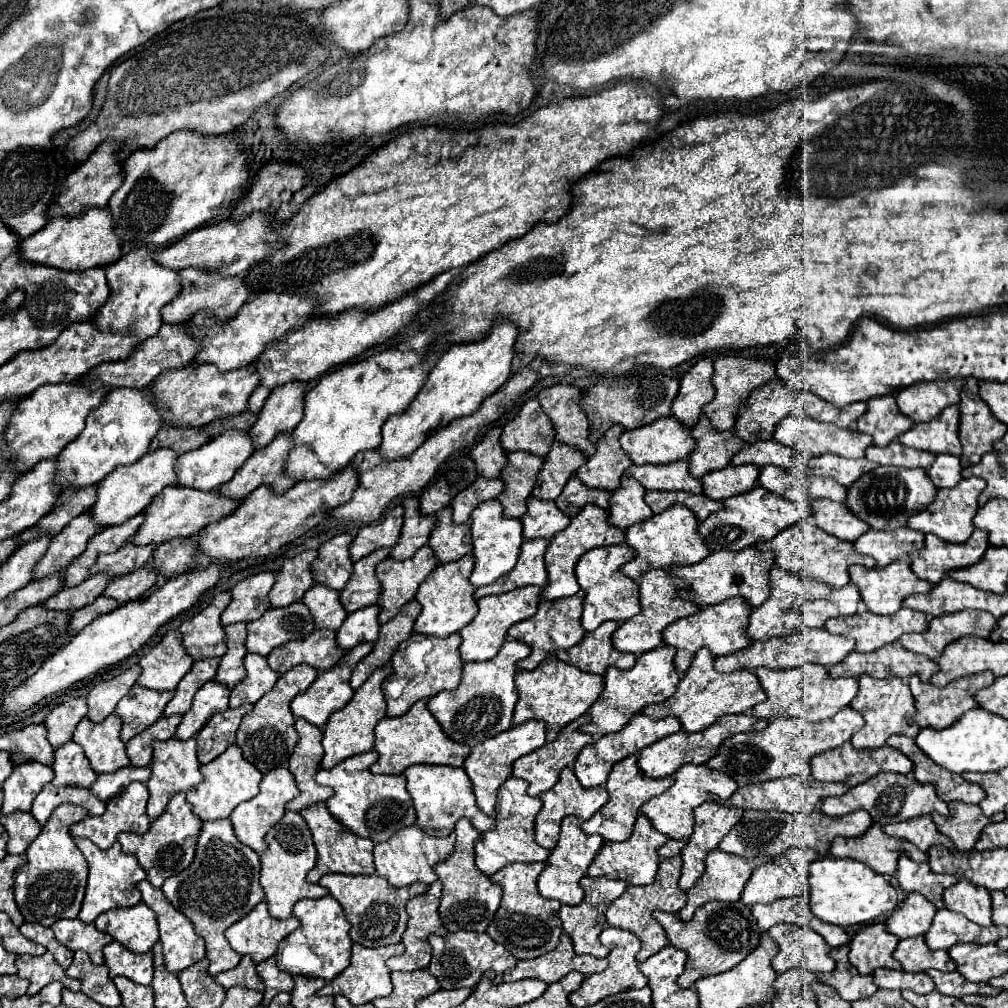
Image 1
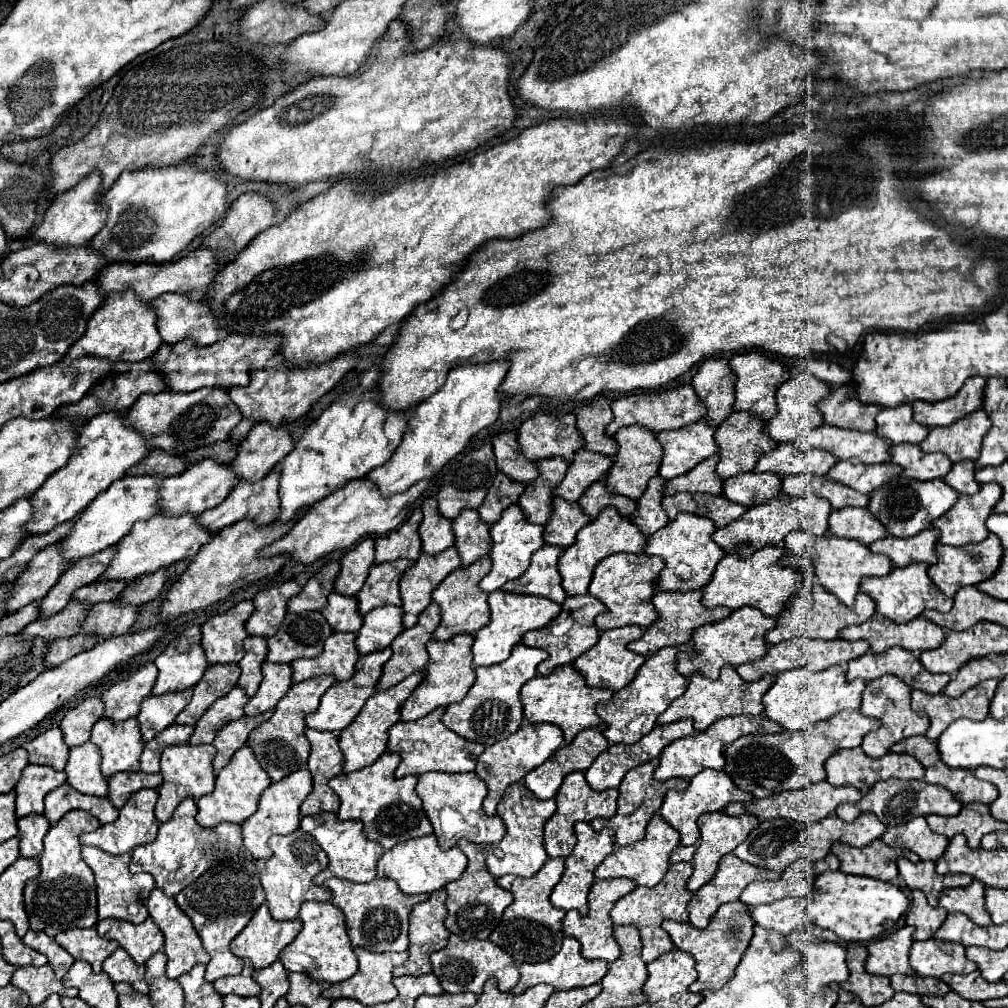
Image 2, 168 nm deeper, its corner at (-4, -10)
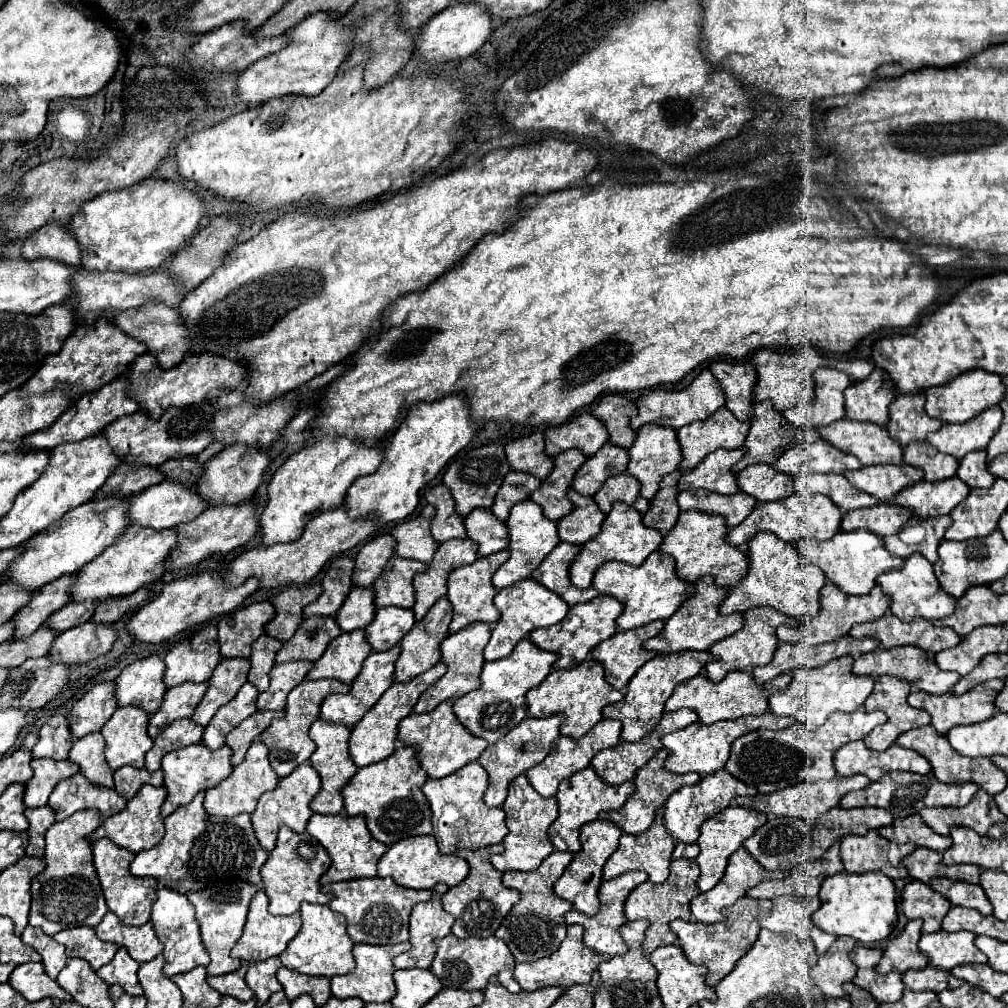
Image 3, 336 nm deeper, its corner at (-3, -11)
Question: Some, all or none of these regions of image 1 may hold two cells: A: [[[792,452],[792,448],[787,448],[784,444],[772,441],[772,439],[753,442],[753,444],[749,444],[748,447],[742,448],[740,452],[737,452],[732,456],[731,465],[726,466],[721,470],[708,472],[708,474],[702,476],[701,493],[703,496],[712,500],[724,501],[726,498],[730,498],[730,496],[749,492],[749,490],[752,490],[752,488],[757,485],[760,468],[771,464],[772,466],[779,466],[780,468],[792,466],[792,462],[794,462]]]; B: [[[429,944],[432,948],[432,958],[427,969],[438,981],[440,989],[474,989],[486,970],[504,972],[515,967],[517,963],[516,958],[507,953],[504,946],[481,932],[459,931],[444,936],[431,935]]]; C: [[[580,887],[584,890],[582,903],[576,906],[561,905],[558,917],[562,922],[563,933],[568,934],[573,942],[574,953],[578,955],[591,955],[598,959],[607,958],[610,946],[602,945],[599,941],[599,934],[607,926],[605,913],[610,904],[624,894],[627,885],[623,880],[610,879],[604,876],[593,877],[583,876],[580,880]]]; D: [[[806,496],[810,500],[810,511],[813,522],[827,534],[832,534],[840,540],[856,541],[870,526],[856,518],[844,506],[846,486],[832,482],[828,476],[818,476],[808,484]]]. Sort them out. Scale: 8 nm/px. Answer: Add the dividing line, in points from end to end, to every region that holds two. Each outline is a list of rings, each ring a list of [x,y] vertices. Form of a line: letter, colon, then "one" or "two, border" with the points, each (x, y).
A: two, border (731, 465), (752, 464), (758, 469)
B: one
C: one
D: two, border (810, 500), (827, 498), (842, 503)

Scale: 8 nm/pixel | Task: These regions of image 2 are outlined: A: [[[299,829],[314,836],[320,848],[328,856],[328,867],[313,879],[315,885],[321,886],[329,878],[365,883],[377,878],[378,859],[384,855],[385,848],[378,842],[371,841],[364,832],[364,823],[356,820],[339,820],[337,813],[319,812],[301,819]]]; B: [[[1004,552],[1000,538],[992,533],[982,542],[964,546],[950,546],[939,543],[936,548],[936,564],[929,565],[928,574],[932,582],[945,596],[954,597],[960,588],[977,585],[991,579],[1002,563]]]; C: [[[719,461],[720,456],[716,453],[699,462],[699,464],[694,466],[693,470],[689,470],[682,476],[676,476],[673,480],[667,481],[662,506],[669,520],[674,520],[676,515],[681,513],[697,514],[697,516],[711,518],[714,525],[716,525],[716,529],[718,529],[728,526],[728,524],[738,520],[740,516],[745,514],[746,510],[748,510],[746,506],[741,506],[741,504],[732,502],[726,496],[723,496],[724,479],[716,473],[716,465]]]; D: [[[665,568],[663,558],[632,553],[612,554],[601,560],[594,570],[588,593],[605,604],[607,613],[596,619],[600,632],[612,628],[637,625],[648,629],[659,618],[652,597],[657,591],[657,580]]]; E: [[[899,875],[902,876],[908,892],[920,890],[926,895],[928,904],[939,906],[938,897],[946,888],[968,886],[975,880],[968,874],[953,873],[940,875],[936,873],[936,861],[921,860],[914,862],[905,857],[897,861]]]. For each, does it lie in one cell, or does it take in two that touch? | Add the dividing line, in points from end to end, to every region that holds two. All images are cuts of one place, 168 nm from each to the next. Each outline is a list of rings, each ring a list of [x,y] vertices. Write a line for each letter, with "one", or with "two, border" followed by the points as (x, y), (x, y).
A: one
B: one
C: two, border (722, 495), (680, 491), (665, 496)
D: one
E: one

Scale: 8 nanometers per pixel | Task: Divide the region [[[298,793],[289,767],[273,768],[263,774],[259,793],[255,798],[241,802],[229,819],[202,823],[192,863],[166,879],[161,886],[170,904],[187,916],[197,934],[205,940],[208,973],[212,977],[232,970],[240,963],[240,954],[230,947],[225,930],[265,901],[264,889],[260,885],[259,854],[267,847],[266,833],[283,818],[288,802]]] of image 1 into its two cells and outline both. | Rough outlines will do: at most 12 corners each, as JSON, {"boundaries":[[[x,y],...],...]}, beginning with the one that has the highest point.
{"boundaries":[[[289,767],[263,774],[259,793],[229,819],[238,841],[258,854],[298,786]],[[230,819],[202,823],[161,886],[205,940],[208,973],[240,954],[225,930],[265,901],[259,854]]]}

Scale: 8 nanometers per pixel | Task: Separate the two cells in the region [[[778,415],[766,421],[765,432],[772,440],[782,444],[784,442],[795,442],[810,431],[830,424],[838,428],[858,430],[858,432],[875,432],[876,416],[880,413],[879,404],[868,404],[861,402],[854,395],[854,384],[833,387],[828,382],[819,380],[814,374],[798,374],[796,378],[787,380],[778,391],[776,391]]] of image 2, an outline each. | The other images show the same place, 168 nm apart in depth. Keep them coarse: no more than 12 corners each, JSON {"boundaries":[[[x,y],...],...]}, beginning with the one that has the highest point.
{"boundaries":[[[810,371],[776,391],[765,432],[779,445],[823,426],[833,385]],[[854,384],[819,402],[825,424],[875,432],[879,404],[861,402]]]}

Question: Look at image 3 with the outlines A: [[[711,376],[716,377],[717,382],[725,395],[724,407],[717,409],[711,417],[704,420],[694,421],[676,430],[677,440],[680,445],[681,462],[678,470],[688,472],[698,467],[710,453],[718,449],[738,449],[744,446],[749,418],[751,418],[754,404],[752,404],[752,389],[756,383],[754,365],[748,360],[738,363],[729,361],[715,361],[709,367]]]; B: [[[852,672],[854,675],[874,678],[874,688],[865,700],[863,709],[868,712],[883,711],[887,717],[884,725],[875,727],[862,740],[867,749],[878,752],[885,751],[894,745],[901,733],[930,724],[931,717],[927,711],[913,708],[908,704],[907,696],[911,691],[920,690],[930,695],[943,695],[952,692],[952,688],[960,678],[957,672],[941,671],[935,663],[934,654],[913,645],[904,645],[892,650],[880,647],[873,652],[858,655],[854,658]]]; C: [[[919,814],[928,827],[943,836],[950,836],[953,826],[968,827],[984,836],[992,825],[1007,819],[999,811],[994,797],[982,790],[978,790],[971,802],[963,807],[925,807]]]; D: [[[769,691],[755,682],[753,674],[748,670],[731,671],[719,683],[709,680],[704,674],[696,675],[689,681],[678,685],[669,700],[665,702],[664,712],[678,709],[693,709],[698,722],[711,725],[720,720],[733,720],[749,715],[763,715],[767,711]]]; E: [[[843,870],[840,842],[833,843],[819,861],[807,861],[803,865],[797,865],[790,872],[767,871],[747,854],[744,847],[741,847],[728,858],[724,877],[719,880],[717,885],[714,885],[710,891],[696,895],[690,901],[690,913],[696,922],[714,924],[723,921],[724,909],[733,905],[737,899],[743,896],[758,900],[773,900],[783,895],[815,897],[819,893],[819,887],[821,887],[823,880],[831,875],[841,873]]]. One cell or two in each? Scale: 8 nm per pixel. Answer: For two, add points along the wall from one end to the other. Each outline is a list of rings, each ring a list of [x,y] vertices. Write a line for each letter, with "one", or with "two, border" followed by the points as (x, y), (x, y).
A: two, border (724, 407), (736, 418), (747, 422)
B: two, border (874, 678), (881, 674), (894, 675), (906, 680), (912, 690)
C: one
D: one
E: two, border (788, 872), (783, 878), (765, 879), (758, 882), (745, 892), (746, 895)

